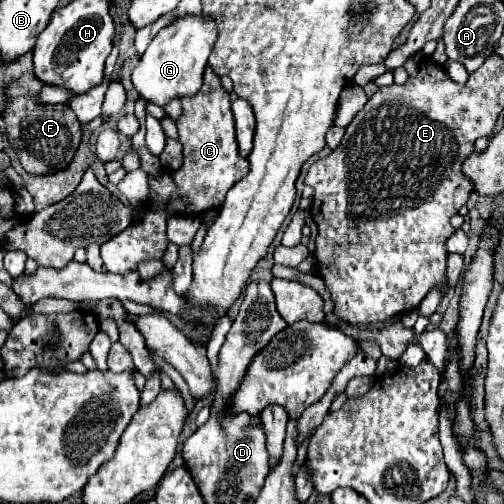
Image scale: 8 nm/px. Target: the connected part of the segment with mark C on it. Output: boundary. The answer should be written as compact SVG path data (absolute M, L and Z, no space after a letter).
M204 76L202 88L194 96L184 96L182 98L182 114L176 120L178 126L178 138L184 146L184 160L178 170L164 171L159 176L149 175L150 196L148 202L144 204L142 216L128 226L124 232L118 236L110 238L106 244L100 246L102 250L102 260L108 272L114 274L124 274L128 270L136 270L140 262L146 260L162 260L166 248L168 248L168 236L166 236L166 220L176 214L184 216L198 216L208 210L220 210L224 204L226 192L244 178L244 174L250 170L248 158L240 156L238 142L234 136L234 118L230 112L230 94L220 86L220 76Z

